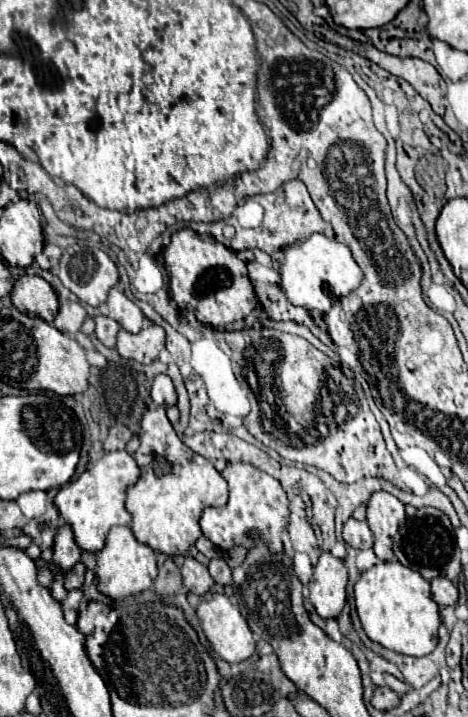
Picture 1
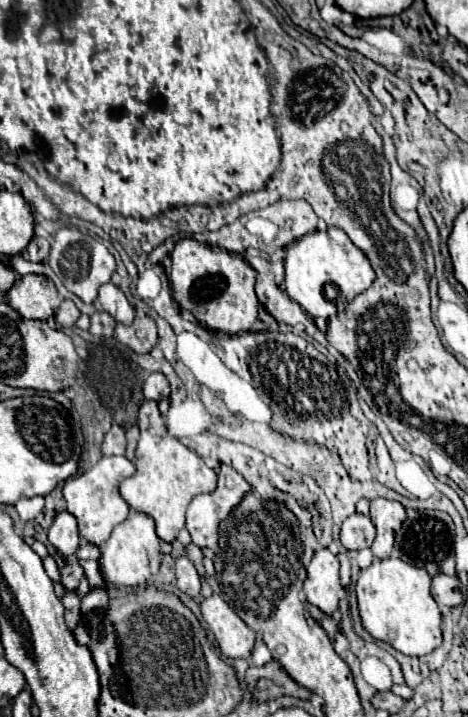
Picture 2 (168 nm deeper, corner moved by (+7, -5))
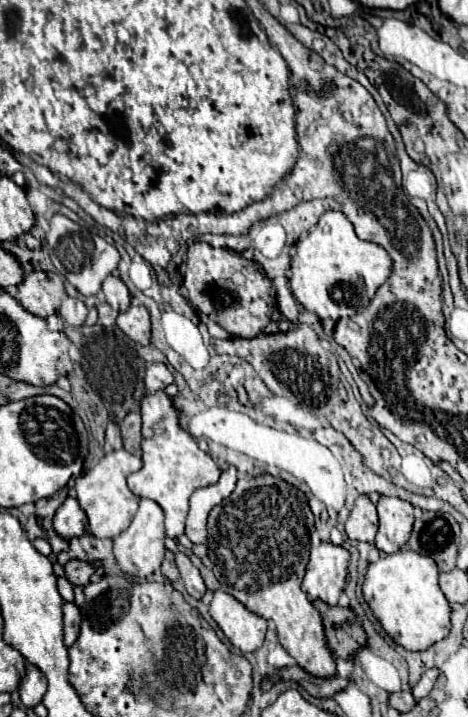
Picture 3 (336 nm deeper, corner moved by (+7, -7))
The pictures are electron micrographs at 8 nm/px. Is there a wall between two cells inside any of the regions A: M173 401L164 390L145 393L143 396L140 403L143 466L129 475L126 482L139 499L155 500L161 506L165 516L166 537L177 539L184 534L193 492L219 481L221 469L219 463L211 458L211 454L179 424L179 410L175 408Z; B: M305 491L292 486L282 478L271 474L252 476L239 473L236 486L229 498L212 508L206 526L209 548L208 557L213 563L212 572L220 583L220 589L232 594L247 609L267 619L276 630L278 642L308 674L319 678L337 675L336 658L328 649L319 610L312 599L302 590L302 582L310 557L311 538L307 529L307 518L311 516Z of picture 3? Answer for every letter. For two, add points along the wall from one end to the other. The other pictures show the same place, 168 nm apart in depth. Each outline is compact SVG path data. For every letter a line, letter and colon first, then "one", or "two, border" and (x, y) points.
A: one
B: one

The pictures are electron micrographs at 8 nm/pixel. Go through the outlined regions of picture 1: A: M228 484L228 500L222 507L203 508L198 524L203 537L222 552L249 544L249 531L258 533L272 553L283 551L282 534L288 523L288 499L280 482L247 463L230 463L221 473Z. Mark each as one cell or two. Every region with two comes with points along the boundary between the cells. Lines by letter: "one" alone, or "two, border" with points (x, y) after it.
A: one

